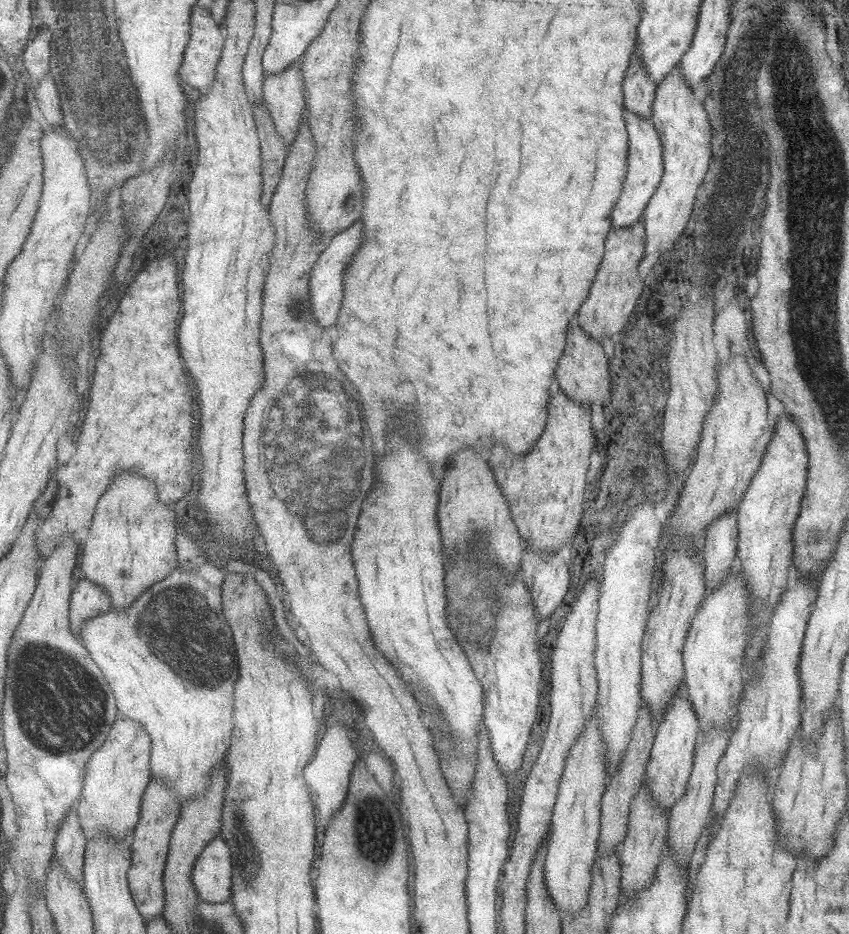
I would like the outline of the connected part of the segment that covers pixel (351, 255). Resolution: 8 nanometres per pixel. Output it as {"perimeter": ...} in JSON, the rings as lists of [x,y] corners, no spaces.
{"perimeter":[[[356,222],[352,227],[341,234],[333,237],[328,244],[328,248],[320,256],[317,264],[312,272],[312,303],[313,314],[320,322],[320,325],[331,331],[339,321],[341,306],[344,304],[344,296],[346,293],[346,284],[344,275],[350,264],[356,258],[356,254],[363,247],[363,237],[365,237],[365,224]]]}

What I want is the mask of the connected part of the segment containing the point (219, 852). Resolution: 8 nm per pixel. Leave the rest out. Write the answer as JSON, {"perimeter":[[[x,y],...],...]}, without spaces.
{"perimeter":[[[220,834],[196,860],[194,883],[202,900],[212,903],[231,901],[233,871],[232,848]]]}

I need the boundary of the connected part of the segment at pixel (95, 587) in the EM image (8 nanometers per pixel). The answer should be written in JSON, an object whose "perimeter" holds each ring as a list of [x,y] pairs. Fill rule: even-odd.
{"perimeter":[[[87,577],[81,578],[72,594],[70,616],[73,632],[82,640],[80,632],[83,623],[113,610],[113,603],[112,594],[105,586]]]}

